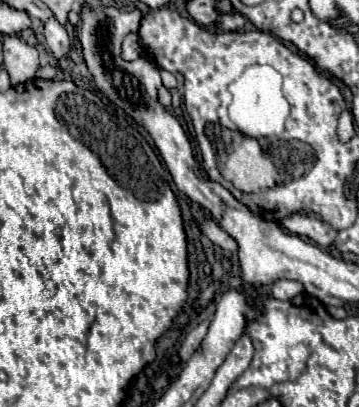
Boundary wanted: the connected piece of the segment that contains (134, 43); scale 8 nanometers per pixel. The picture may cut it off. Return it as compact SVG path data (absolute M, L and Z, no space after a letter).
M129 34L121 44L121 58L131 62L131 60L137 60L139 56L143 56L143 50L141 50L141 44L137 40L137 34Z

